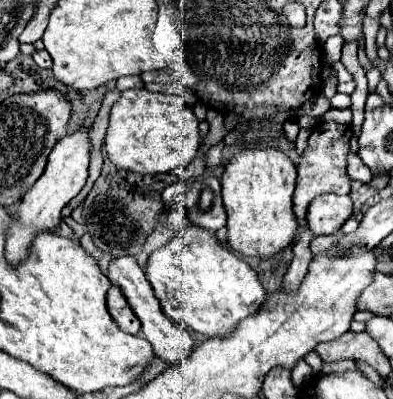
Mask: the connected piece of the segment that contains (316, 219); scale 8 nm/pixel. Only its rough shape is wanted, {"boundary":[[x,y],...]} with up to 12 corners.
{"boundary":[[323,194],[309,204],[313,234],[335,234],[353,216],[349,196]]}

